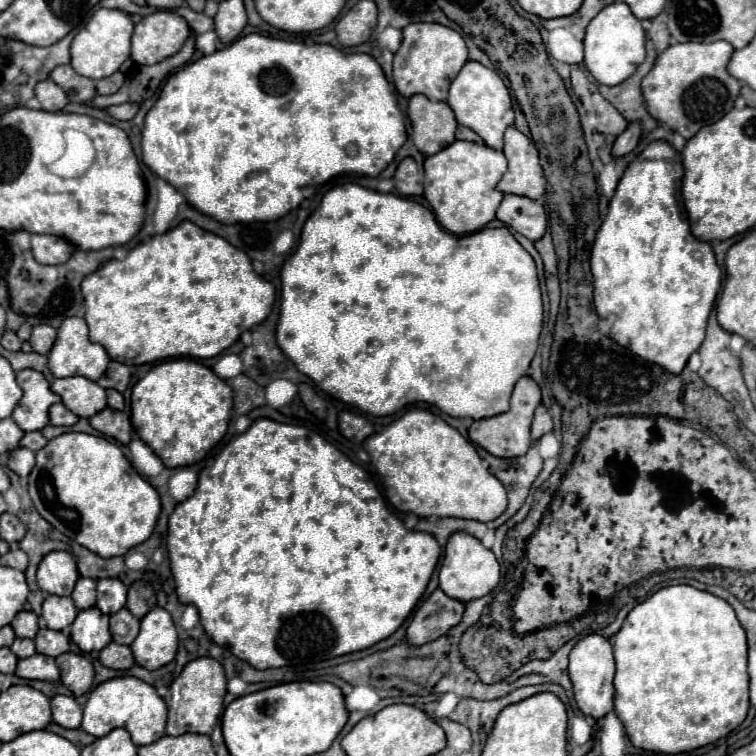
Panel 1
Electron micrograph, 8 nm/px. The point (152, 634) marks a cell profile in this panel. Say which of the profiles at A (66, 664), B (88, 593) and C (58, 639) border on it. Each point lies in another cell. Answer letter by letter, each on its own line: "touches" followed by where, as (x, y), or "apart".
A: apart
B: apart
C: apart

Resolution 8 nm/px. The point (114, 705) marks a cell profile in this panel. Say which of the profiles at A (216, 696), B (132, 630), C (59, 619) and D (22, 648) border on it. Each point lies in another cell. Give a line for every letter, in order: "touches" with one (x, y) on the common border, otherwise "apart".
A: touches (166, 714)
B: apart
C: apart
D: apart

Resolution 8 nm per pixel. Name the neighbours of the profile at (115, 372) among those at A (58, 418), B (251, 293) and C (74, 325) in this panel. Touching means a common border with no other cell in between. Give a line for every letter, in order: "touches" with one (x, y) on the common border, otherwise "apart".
A: apart
B: touches (122, 363)
C: touches (105, 370)

